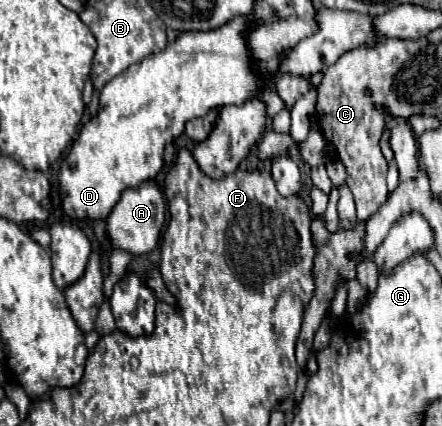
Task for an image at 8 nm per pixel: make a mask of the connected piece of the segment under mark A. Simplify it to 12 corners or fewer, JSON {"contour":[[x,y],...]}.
{"contour":[[156,180],[122,192],[108,216],[114,248],[148,254],[166,222]]}

